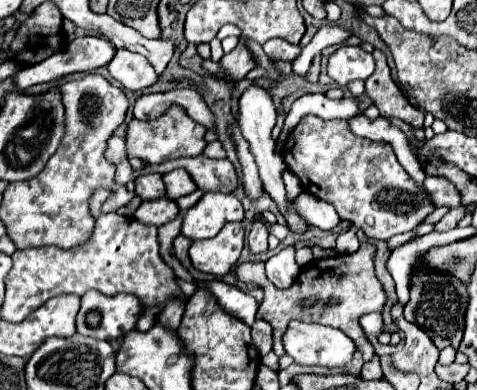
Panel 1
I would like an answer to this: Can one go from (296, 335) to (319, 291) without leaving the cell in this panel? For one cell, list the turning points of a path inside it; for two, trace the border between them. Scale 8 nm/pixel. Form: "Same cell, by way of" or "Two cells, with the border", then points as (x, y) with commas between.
Two cells, with the border (286, 354), (283, 342), (285, 330), (295, 320), (318, 323), (318, 325), (340, 329), (340, 331), (346, 333), (354, 341), (357, 348)

